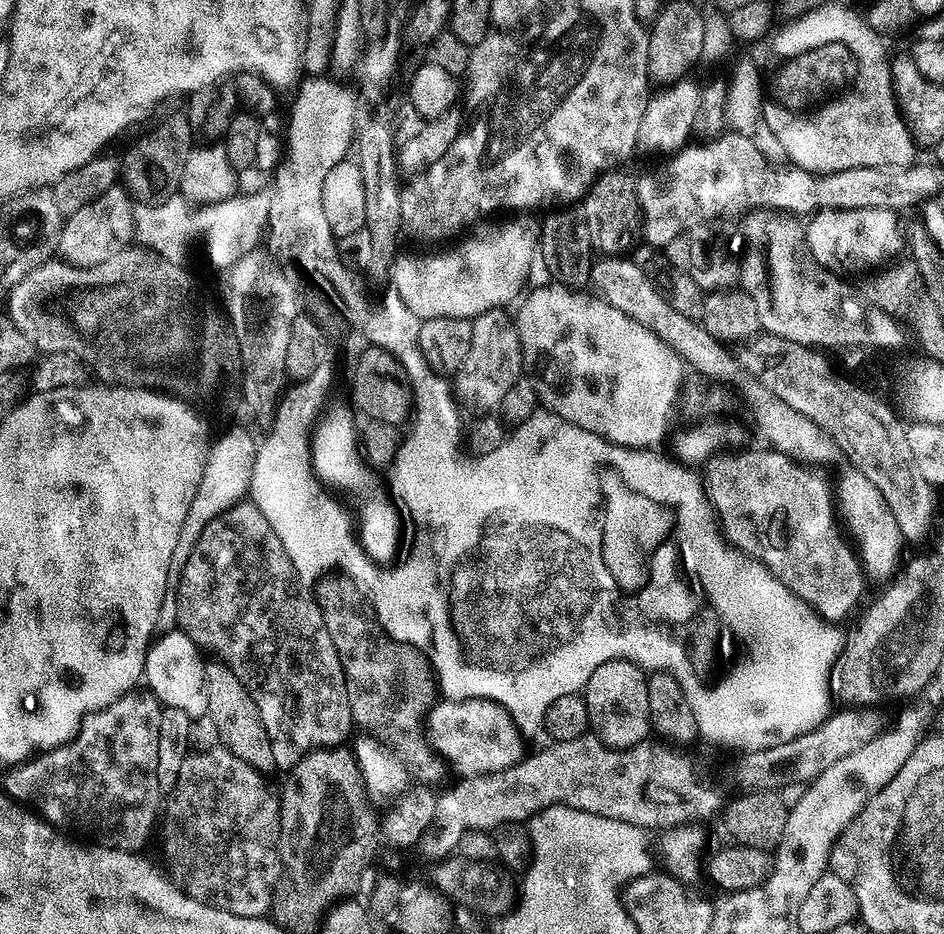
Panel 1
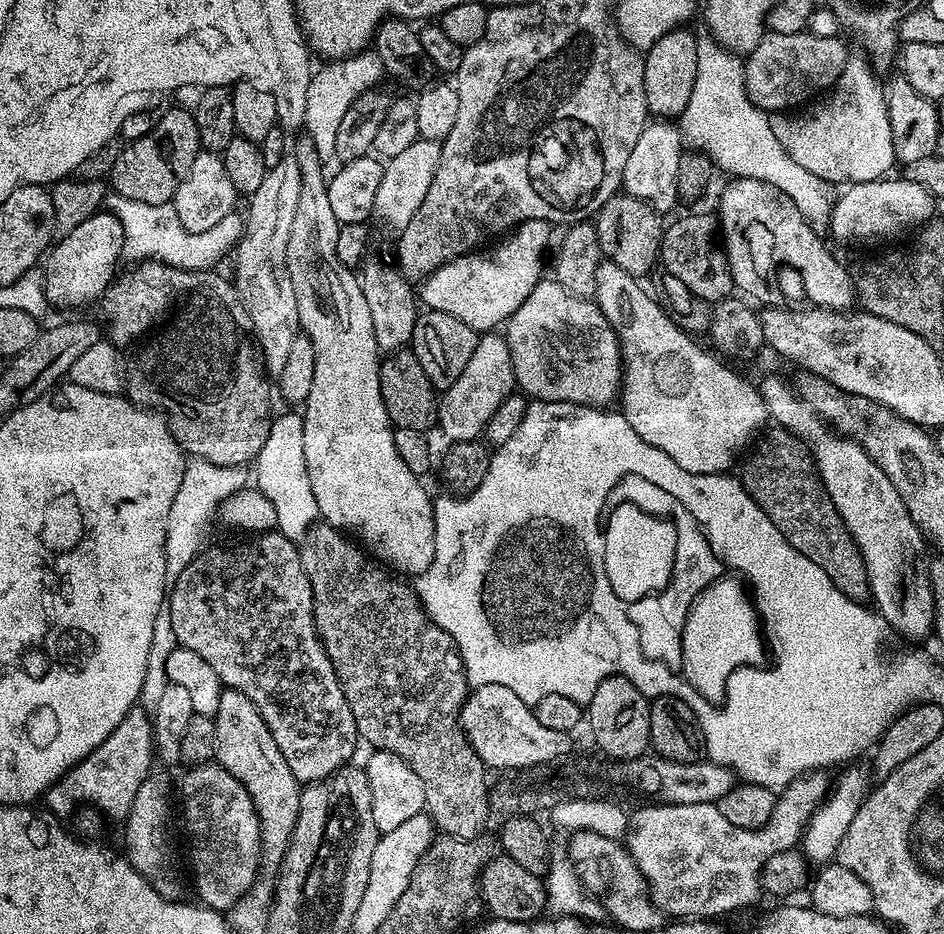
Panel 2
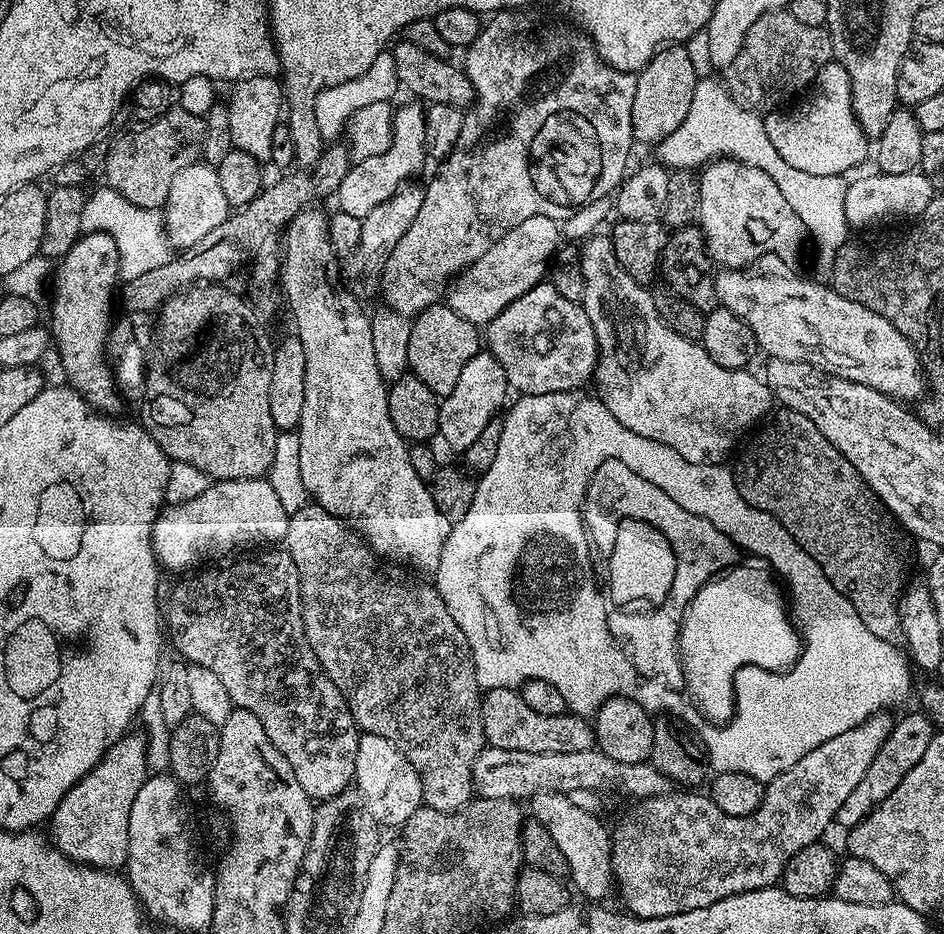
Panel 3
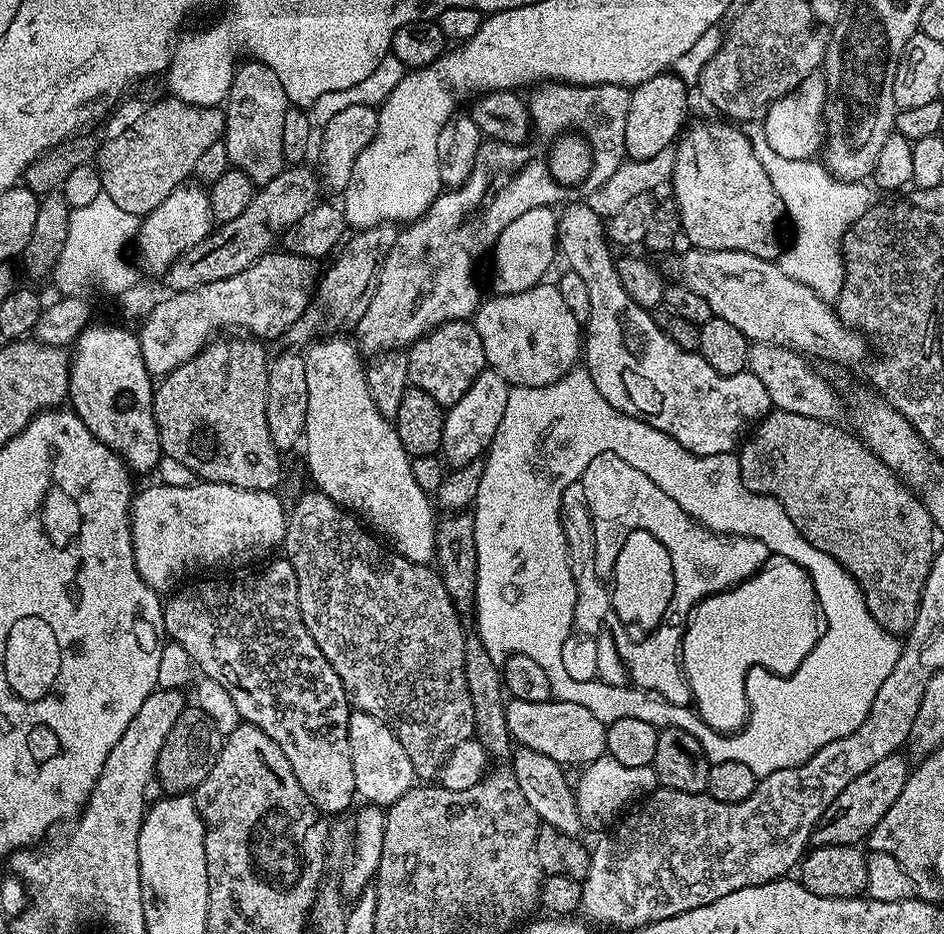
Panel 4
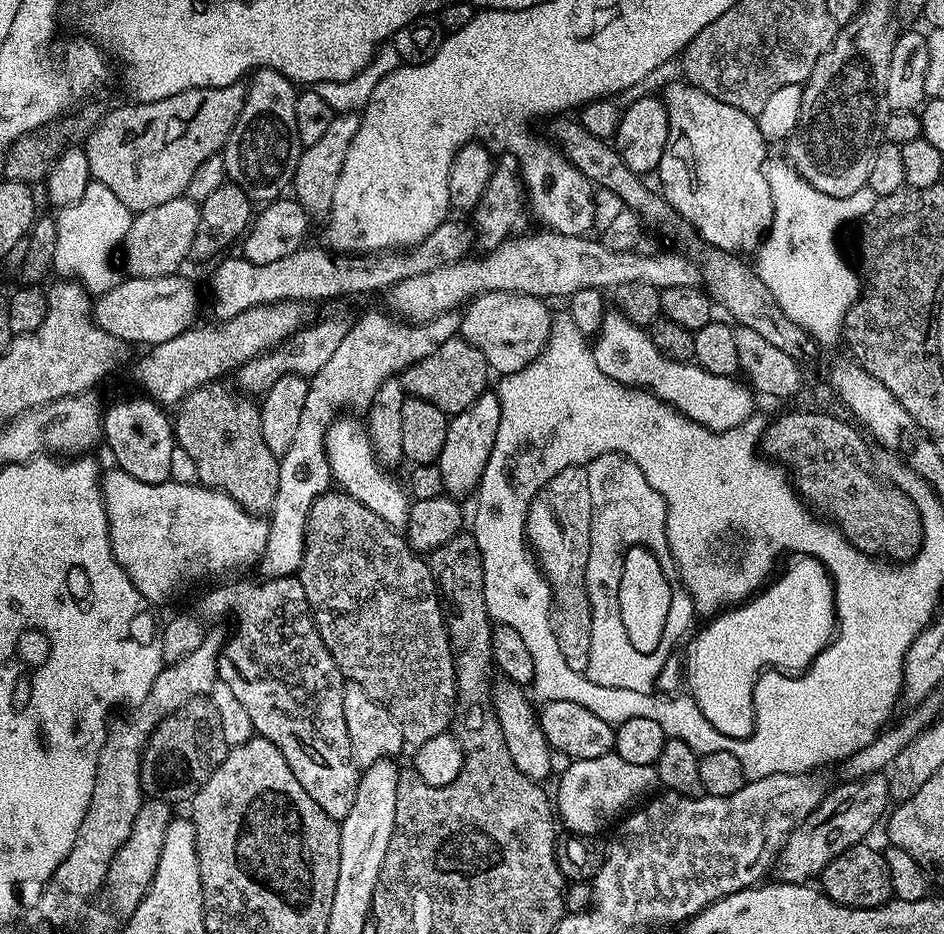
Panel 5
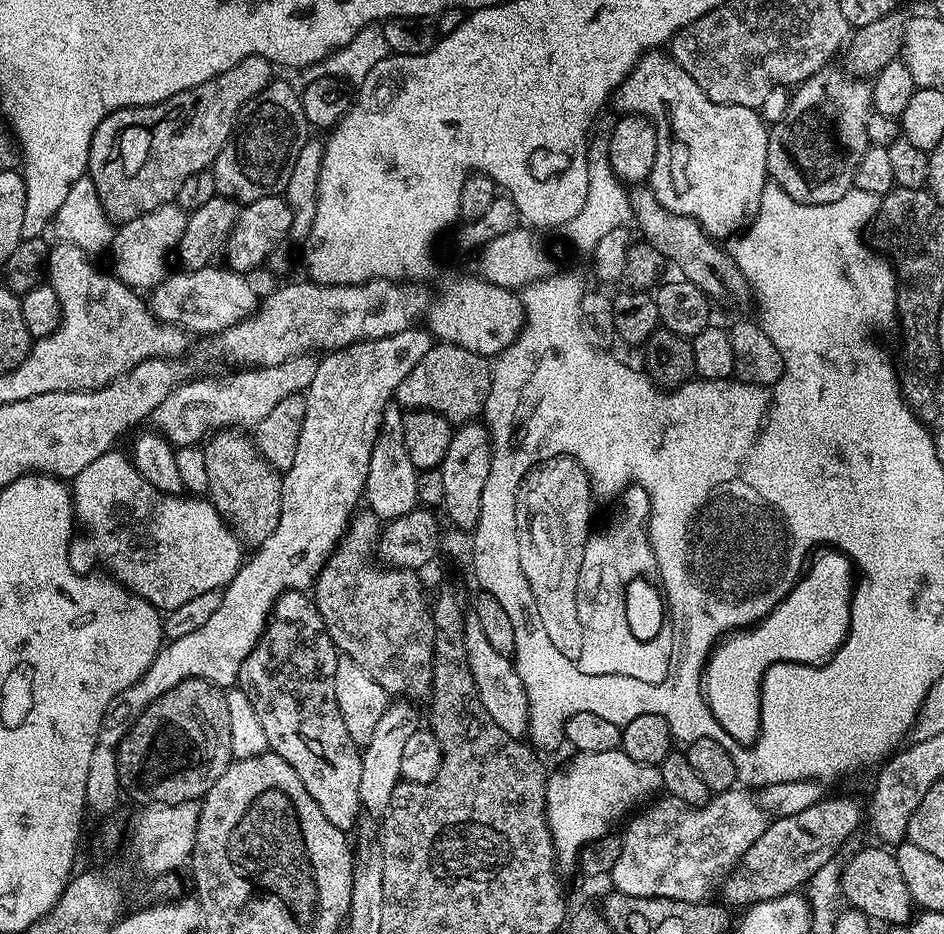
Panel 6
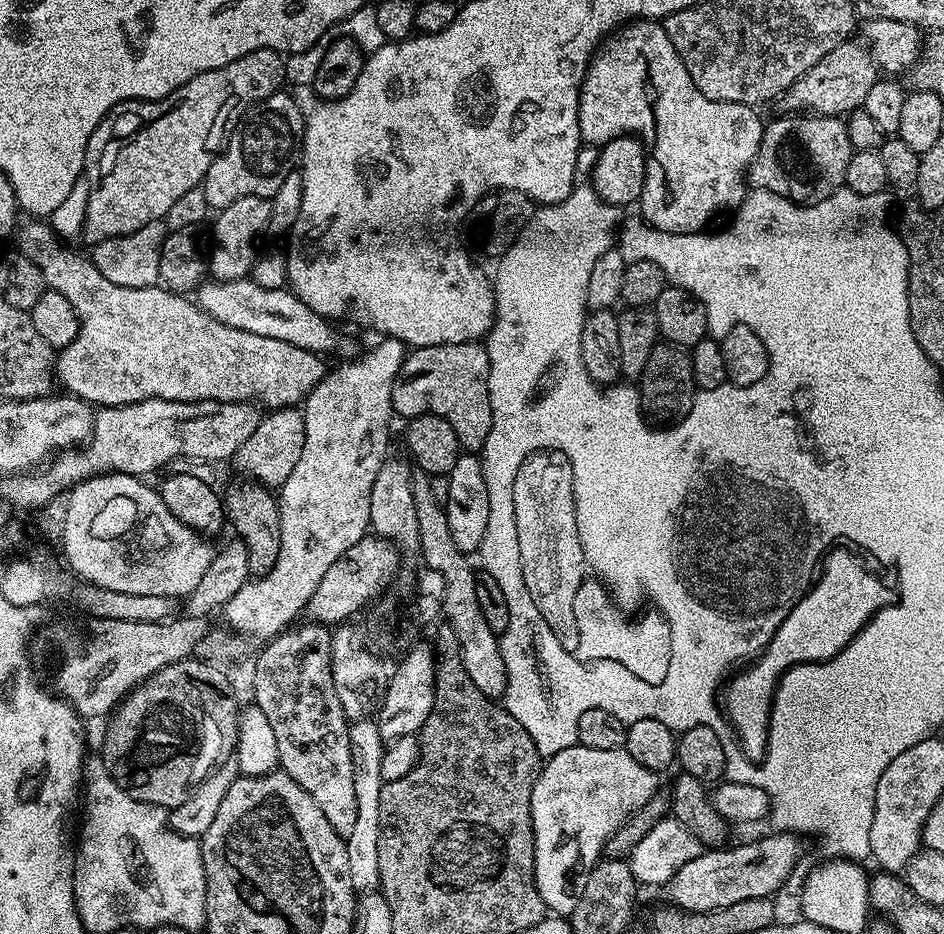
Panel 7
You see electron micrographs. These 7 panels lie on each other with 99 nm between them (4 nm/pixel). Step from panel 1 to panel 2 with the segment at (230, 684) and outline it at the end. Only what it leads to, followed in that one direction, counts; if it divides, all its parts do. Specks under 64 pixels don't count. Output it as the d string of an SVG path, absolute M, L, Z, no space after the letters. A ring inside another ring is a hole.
M224 688L218 700L216 722L216 755L215 763L225 768L250 794L260 818L260 851L265 865L278 866L284 861L290 838L294 834L294 826L300 813L299 780L294 778L294 770L290 770L286 758L282 758L282 750L278 750L278 742L270 734L260 711L242 694L233 688Z

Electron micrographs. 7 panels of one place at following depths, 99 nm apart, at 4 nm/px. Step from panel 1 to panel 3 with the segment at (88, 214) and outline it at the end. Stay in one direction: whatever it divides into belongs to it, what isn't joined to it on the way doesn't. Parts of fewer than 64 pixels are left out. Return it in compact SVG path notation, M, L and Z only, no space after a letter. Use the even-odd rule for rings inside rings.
M84 232L80 239L70 246L70 250L61 256L54 268L54 279L50 285L50 309L52 308L52 324L50 336L54 341L54 348L60 351L60 364L64 367L67 387L70 387L101 414L116 414L122 405L122 393L117 387L113 369L109 367L110 360L106 355L105 344L108 341L110 325L113 323L112 291L118 288L120 275L120 259L118 246L105 232Z

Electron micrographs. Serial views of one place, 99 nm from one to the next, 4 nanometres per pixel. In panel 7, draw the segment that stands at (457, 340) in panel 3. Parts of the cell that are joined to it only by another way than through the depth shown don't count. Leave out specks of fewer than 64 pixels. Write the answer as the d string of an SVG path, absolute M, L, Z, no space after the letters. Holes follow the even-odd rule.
M483 343L439 344L412 348L392 387L392 410L397 417L441 416L454 426L461 449L476 454L486 442L492 425L492 407L488 393L488 350Z

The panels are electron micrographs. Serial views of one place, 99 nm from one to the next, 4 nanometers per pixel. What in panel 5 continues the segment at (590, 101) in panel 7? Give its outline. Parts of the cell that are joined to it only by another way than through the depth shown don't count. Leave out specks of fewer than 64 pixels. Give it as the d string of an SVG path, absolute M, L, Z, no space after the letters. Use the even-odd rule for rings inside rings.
M687 82L665 86L662 99L670 118L670 134L666 138L666 150L658 169L658 177L664 183L664 199L692 225L695 235L701 236L705 245L723 252L755 253L772 227L772 195L764 173L766 141L756 124L756 117L734 106L726 106L726 102L718 102L718 98Z

